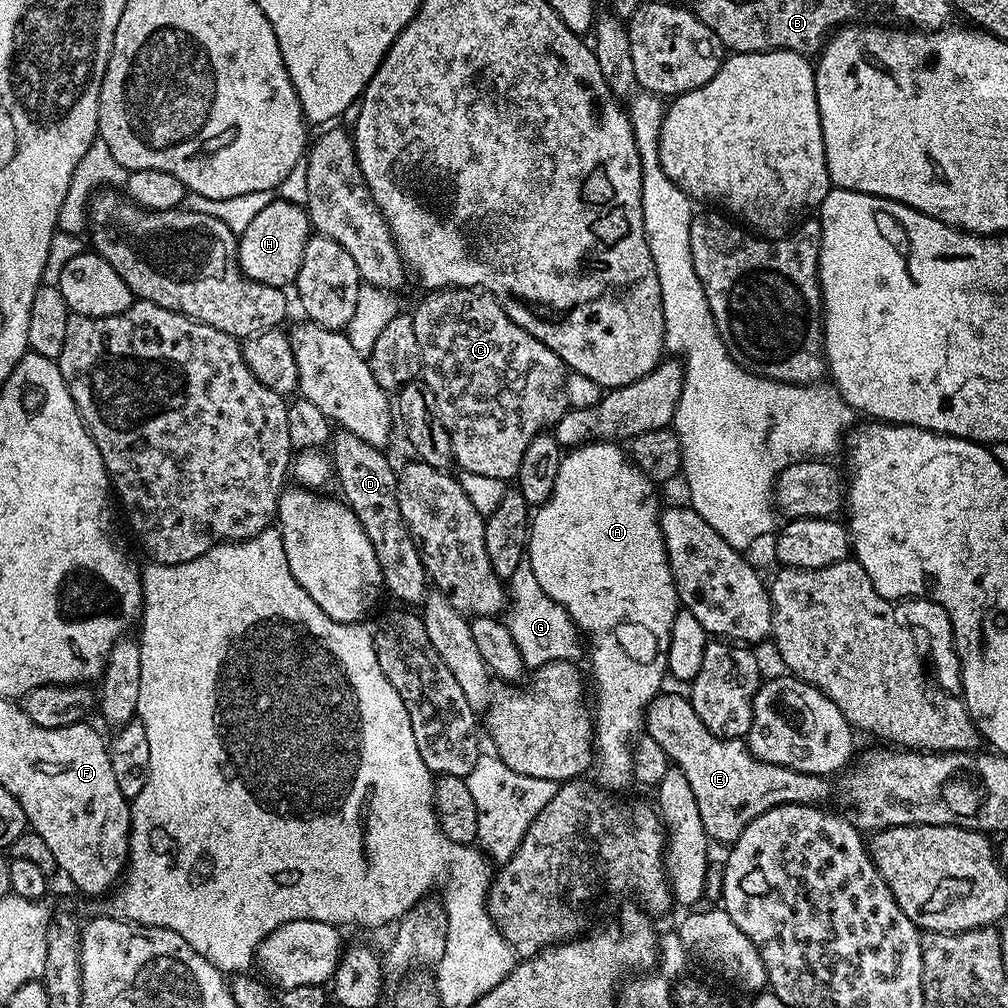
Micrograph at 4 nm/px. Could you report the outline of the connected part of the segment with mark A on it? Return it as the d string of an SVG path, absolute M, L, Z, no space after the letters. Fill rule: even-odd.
M594 440L591 442L585 442L571 450L565 451L560 458L560 465L558 466L558 478L554 478L554 490L552 496L545 504L539 505L535 509L534 515L530 520L530 531L528 533L528 550L526 553L526 562L534 570L534 578L538 578L538 586L542 586L542 590L546 590L546 594L550 594L550 598L554 598L554 602L558 602L564 606L564 609L570 614L572 621L576 623L577 629L581 633L586 634L586 660L592 663L592 680L590 676L590 684L596 687L596 708L594 704L594 772L596 770L596 780L604 788L624 788L627 784L633 783L632 779L632 745L636 743L638 737L641 735L644 728L644 714L648 710L648 703L653 700L654 697L661 695L662 689L665 687L664 680L666 681L666 673L668 671L668 647L670 646L670 626L674 624L674 618L678 611L678 597L676 594L676 587L674 586L674 578L672 577L672 571L668 565L668 559L666 558L666 546L664 545L664 539L662 538L662 530L660 529L660 513L662 511L662 503L656 497L657 485L650 479L649 476L637 464L632 463L631 455L627 451L624 452L620 449L621 445L616 442L609 442L607 440Z

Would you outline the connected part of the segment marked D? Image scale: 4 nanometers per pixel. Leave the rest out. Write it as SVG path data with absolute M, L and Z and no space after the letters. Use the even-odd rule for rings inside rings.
M343 430L333 431L330 437L330 463L334 469L335 479L340 479L343 499L349 508L362 522L362 530L366 530L366 538L374 546L374 554L378 554L378 566L382 570L384 588L404 606L419 605L430 591L430 581L424 571L424 563L420 561L420 551L412 540L410 530L402 518L402 510L398 510L398 494L396 493L397 469L392 469L390 461L384 457L381 449L370 446L352 434Z

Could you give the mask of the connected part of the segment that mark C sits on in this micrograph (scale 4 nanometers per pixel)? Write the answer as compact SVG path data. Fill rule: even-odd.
M445 288L432 290L411 313L420 347L424 383L434 390L434 402L444 429L450 434L455 467L460 472L483 474L505 482L515 481L522 454L536 436L551 429L569 411L564 382L566 369L558 354L518 326L502 306L483 290Z

